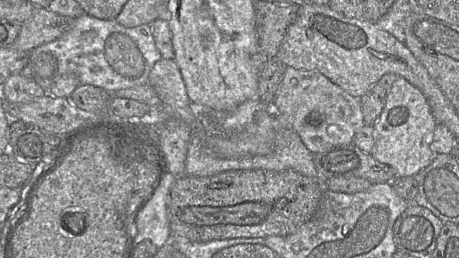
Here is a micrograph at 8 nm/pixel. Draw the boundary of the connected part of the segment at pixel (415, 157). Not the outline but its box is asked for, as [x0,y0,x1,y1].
[371,77,437,177]

